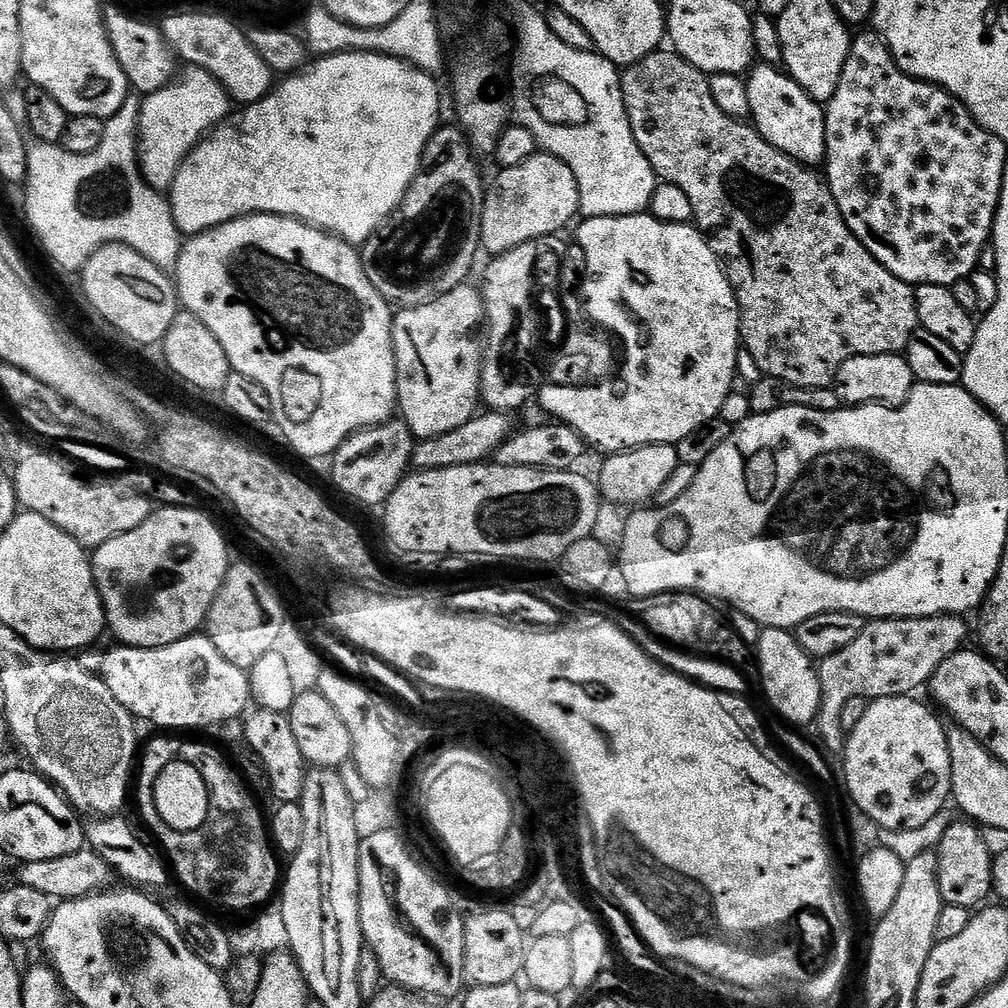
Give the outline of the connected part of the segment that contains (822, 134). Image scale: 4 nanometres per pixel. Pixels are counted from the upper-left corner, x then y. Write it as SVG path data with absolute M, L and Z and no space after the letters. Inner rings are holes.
M757 63L746 81L750 120L756 131L762 134L762 138L766 138L766 142L770 142L799 164L816 166L819 160L821 163L828 151L824 121L825 105L814 99L806 90L802 90L802 86L798 86L798 82L792 79L787 71L771 64Z

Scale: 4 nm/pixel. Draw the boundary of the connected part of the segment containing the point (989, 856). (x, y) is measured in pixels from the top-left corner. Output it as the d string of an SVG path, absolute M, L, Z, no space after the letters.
M952 822L941 838L940 844L935 847L936 877L940 897L944 899L945 904L972 910L983 905L988 900L986 899L988 891L990 893L993 891L994 852L975 823L963 823Z

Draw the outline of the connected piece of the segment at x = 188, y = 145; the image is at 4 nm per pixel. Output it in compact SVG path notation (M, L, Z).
M192 66L186 71L184 79L167 83L143 97L138 116L138 159L145 179L150 182L173 178L183 158L208 131L229 117L232 100L224 85L202 68Z

